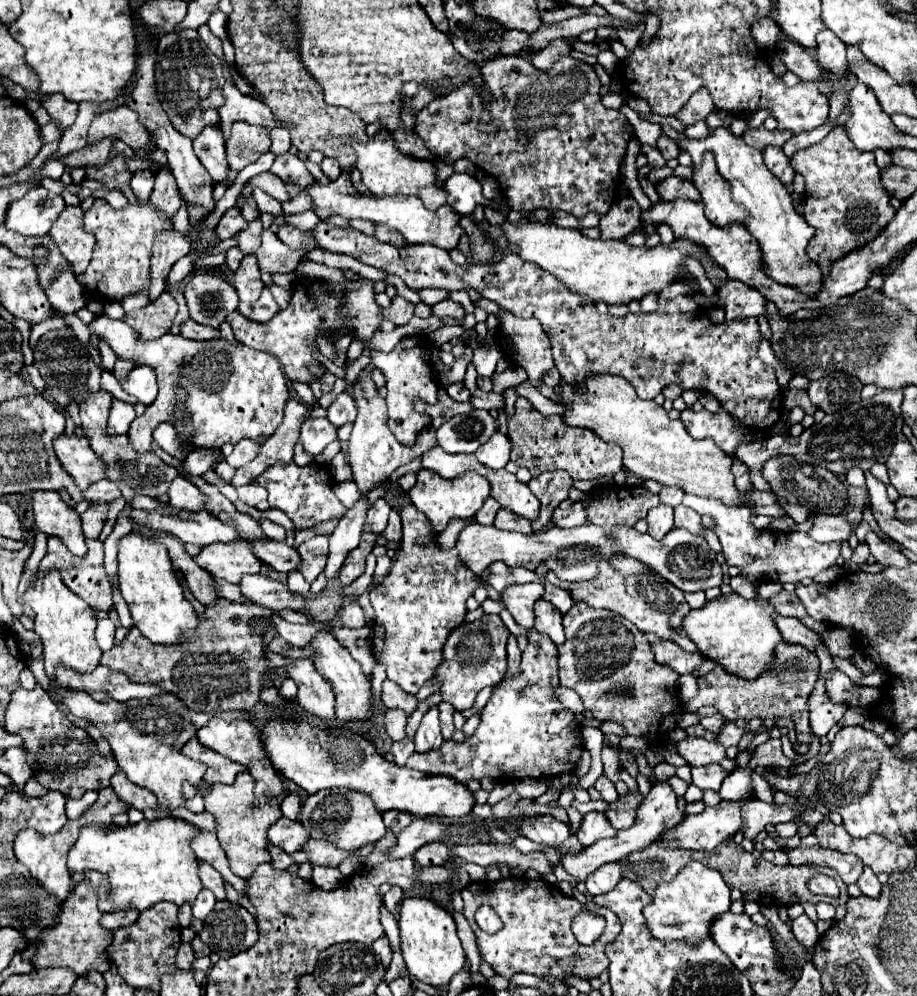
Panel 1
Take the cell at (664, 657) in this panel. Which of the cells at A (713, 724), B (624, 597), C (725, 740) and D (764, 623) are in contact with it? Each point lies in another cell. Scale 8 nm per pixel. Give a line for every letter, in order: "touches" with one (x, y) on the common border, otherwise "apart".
A: apart
B: touches (659, 638)
C: apart
D: touches (701, 655)

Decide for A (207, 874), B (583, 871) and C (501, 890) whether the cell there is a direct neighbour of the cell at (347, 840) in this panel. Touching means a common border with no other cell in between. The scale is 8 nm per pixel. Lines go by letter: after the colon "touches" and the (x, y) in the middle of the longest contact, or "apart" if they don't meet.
A: apart
B: apart
C: apart

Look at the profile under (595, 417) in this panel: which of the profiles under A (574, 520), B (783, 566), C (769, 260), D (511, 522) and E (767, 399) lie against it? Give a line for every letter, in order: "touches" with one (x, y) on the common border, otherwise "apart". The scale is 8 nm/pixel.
A: apart
B: touches (731, 504)
C: apart
D: apart
E: touches (624, 379)

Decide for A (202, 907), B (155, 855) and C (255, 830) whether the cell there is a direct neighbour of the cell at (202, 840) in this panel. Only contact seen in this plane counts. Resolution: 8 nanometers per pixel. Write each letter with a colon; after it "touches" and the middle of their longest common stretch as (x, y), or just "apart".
A: apart
B: touches (191, 847)
C: touches (227, 859)

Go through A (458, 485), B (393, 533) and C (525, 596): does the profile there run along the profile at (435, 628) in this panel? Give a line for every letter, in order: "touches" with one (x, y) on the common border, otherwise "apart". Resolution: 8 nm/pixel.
A: touches (422, 513)
B: touches (401, 522)
C: touches (522, 583)

